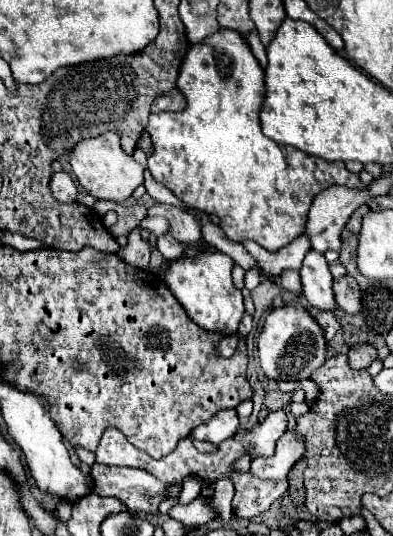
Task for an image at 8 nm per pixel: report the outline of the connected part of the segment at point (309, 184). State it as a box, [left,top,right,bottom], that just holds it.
[147,28,361,252]

